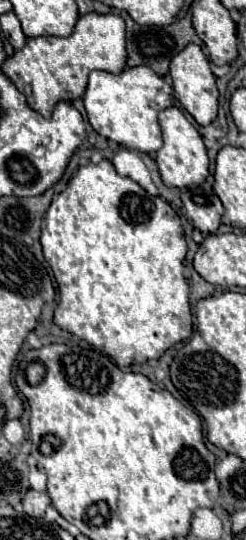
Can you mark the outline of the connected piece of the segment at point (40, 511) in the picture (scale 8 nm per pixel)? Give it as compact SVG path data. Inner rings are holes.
M30 489L30 491L24 495L22 505L24 505L24 513L26 513L26 515L40 519L40 517L44 517L46 507L50 505L50 497L48 497L48 493Z

